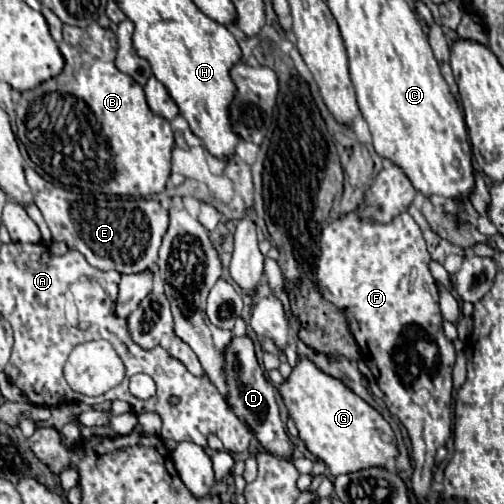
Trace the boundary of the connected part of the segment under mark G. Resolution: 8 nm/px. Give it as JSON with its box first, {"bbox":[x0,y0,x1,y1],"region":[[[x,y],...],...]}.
{"bbox":[278,359,398,477],"region":[[[300,359],[288,381],[282,383],[278,391],[300,431],[300,439],[312,455],[326,463],[330,477],[370,467],[386,467],[388,459],[398,457],[396,435],[388,421],[346,385],[342,385],[342,381],[322,373],[312,361]]]}

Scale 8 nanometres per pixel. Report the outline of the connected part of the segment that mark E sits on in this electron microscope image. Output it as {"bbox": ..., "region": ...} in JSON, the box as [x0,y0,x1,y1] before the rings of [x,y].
{"bbox":[26,167,168,275],"region":[[[26,167],[26,179],[34,193],[34,203],[42,211],[52,233],[52,241],[62,241],[86,257],[100,271],[118,271],[134,275],[148,271],[158,261],[160,241],[168,229],[168,211],[154,199],[114,199],[114,209],[100,207],[90,195],[78,195],[56,187],[42,179],[34,169]]]}

